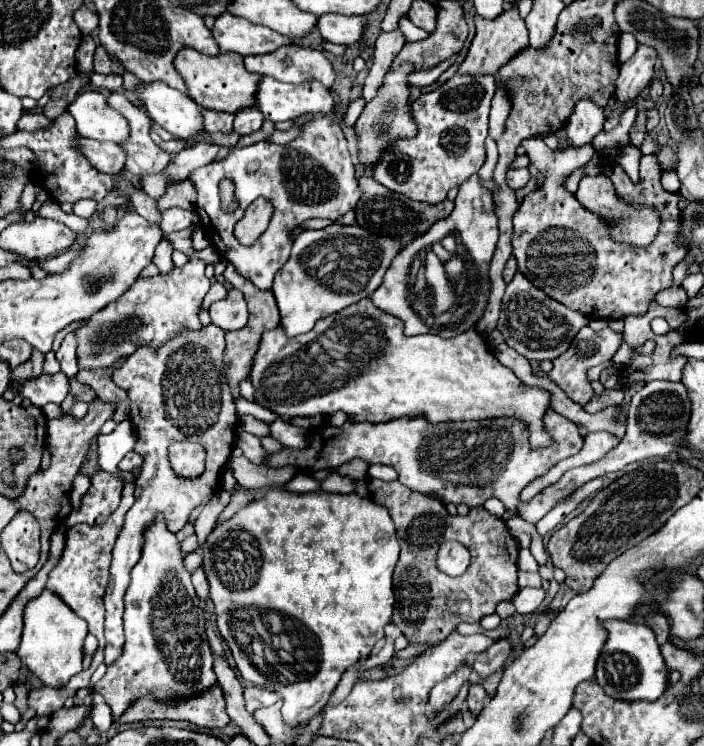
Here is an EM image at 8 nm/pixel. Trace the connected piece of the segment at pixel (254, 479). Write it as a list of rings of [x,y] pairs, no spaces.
[[[233,456],[229,460],[229,468],[243,490],[257,490],[263,486],[283,486],[289,476],[295,474],[293,468],[269,468],[263,464],[253,464],[245,456]]]

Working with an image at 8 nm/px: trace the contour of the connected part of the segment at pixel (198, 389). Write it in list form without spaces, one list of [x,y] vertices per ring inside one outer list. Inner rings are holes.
[[[209,324],[201,326],[199,330],[185,330],[159,348],[141,346],[125,360],[121,368],[113,372],[113,382],[129,394],[129,420],[133,422],[137,434],[135,452],[145,458],[145,466],[135,480],[135,504],[127,512],[125,526],[113,548],[111,582],[105,592],[107,666],[111,666],[111,662],[115,662],[123,650],[123,596],[131,582],[131,570],[141,558],[145,528],[153,522],[155,514],[161,512],[167,520],[169,530],[179,532],[189,522],[193,510],[217,490],[221,468],[225,468],[231,456],[235,444],[237,410],[225,376],[223,348],[223,330],[215,324]],[[177,440],[195,440],[207,448],[207,466],[199,478],[175,478],[167,448]]]

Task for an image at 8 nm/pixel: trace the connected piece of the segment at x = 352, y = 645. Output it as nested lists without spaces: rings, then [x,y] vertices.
[[[271,490],[267,492],[261,500],[255,500],[241,508],[233,518],[227,522],[219,524],[213,528],[209,534],[207,542],[203,544],[203,570],[209,580],[209,596],[215,606],[215,618],[217,618],[217,628],[221,636],[225,638],[237,670],[247,682],[253,682],[255,686],[263,688],[275,688],[283,696],[283,718],[287,724],[297,726],[309,722],[319,710],[325,708],[331,692],[339,684],[343,672],[351,668],[353,664],[361,662],[363,656],[367,658],[373,650],[373,646],[385,636],[383,628],[391,620],[393,614],[393,582],[391,574],[395,568],[395,562],[399,558],[399,544],[395,536],[395,526],[391,522],[389,512],[385,506],[379,506],[371,502],[369,498],[359,498],[357,494],[331,494],[331,492],[309,492],[309,494],[293,494],[287,490]]]

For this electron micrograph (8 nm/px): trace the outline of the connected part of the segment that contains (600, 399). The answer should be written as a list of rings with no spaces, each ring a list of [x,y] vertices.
[[[604,390],[600,395],[595,394],[584,406],[589,413],[597,413],[609,406],[622,405],[624,392],[621,390]]]

